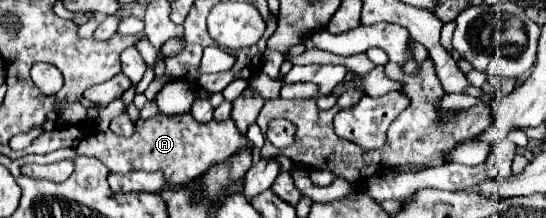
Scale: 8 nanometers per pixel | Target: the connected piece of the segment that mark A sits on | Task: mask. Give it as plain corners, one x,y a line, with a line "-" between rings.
189,113
185,115
157,115
155,119
139,119
137,129
131,137
117,137
115,133
95,133
79,143
81,155
93,155
101,159
111,173
127,171
163,171
167,183
189,185
203,177
213,165
227,161
231,155
251,147
247,135
243,135
235,121
229,117
225,121
211,119
209,123
195,121

